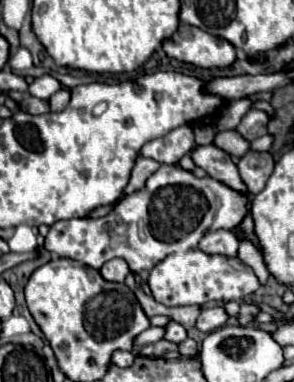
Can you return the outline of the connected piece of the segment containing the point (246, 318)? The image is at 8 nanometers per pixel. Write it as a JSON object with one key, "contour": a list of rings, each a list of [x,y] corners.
{"contour":[[[242,303],[240,305],[240,312],[238,319],[240,319],[240,325],[248,325],[252,323],[252,317],[254,313],[258,313],[258,307],[256,305],[248,305],[248,303]]]}

